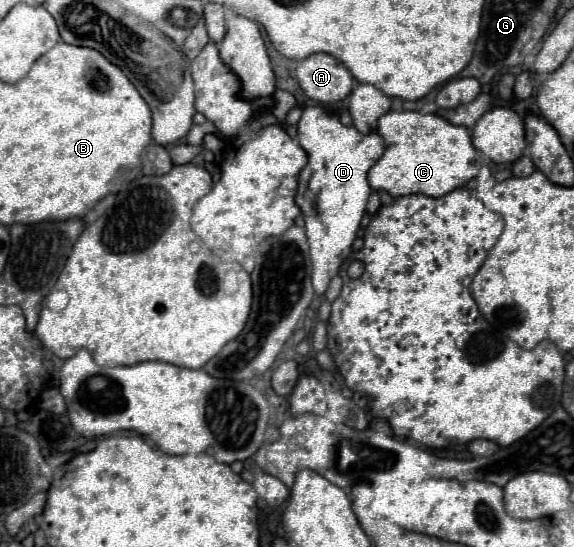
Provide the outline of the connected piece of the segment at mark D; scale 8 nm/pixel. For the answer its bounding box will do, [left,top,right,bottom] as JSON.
[295,107,385,295]

